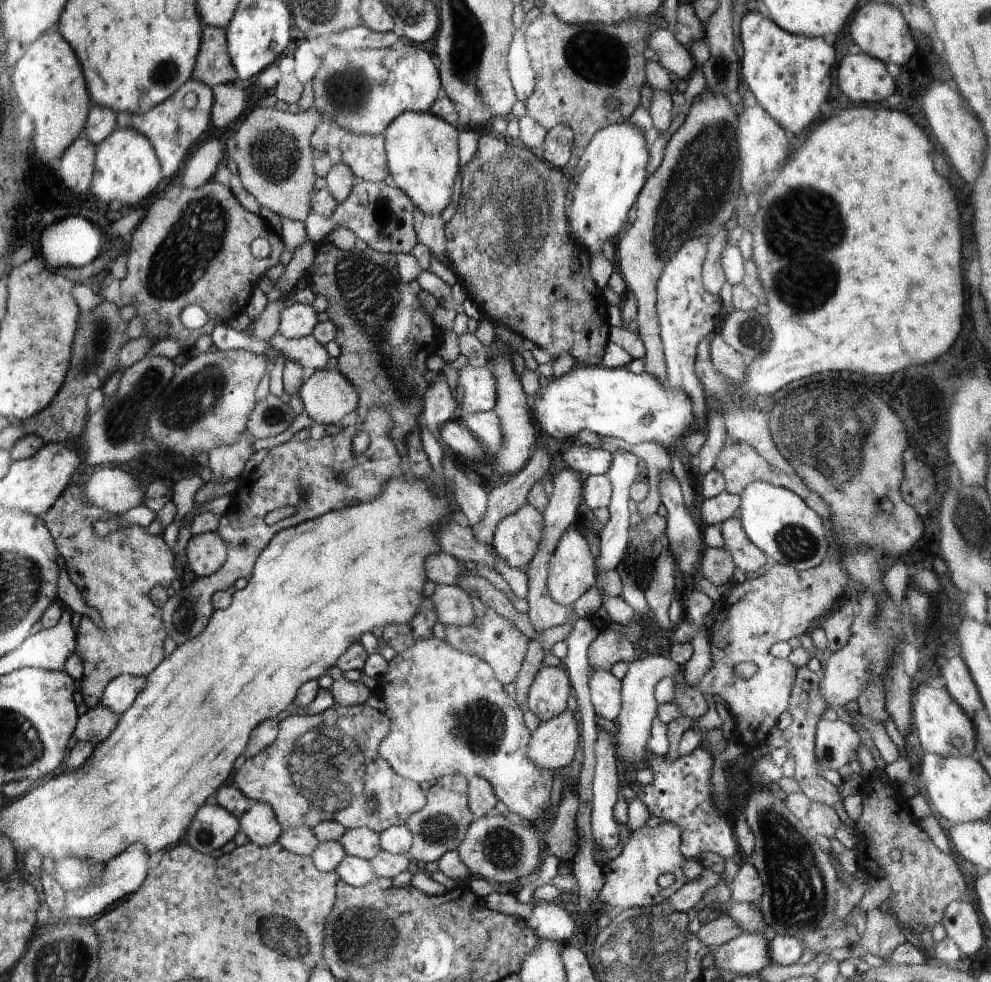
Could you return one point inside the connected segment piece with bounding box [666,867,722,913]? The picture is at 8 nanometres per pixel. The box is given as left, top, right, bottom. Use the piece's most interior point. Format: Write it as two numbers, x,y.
685,898

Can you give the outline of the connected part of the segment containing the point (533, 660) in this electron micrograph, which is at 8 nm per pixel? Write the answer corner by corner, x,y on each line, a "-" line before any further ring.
529,640
526,655
522,662
522,668
518,672
516,678
516,700
515,702
521,706
526,706
526,700
528,700
528,690
536,678
536,674
543,667
543,660
545,658
544,648
538,640

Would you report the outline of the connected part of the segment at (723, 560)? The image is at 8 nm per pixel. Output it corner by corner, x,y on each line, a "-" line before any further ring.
708,547
701,559
699,577
705,577
714,585
721,586
733,582
735,565
726,548

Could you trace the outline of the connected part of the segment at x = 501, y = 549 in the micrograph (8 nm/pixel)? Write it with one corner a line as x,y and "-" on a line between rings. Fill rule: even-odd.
530,504
506,516
496,528
491,546
508,567
527,570
544,538
544,518

